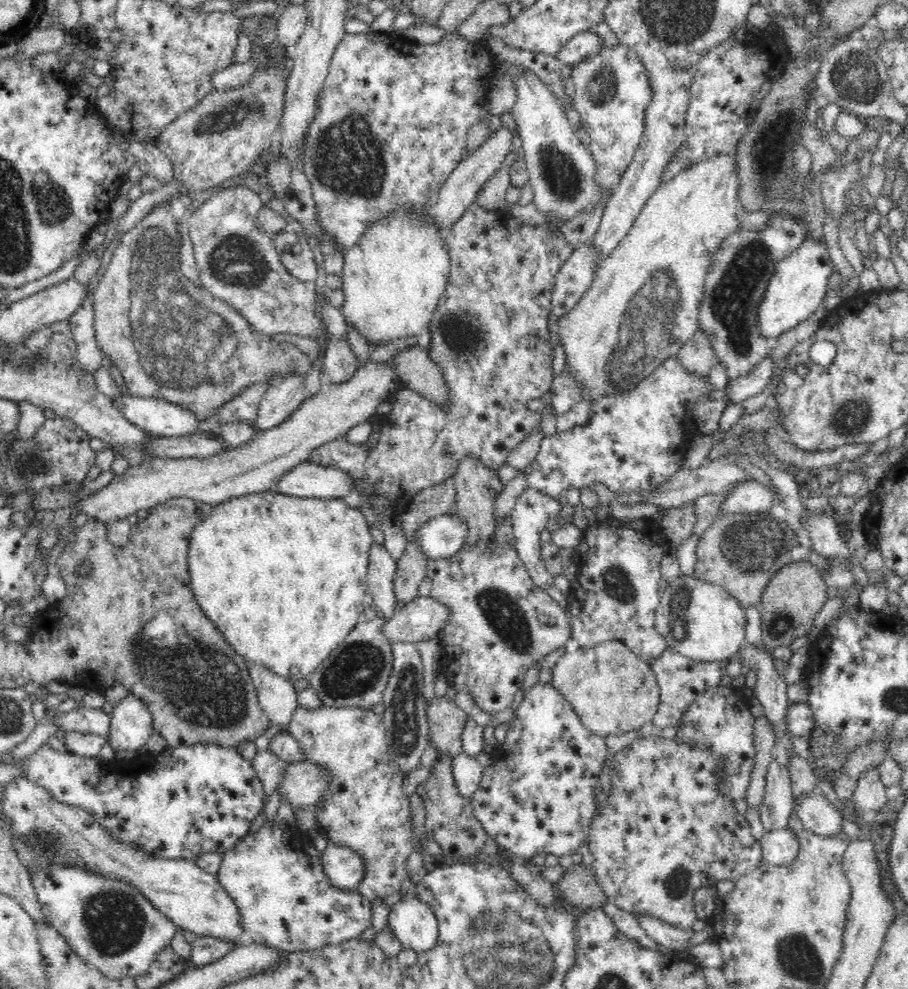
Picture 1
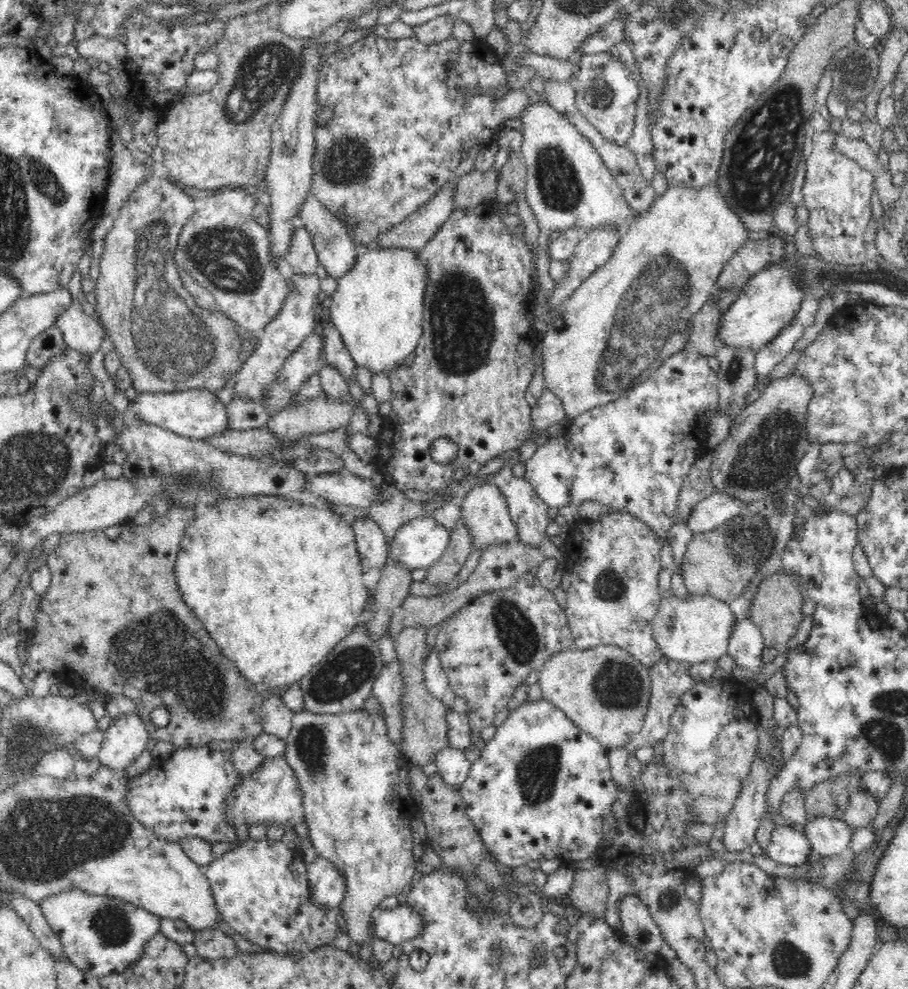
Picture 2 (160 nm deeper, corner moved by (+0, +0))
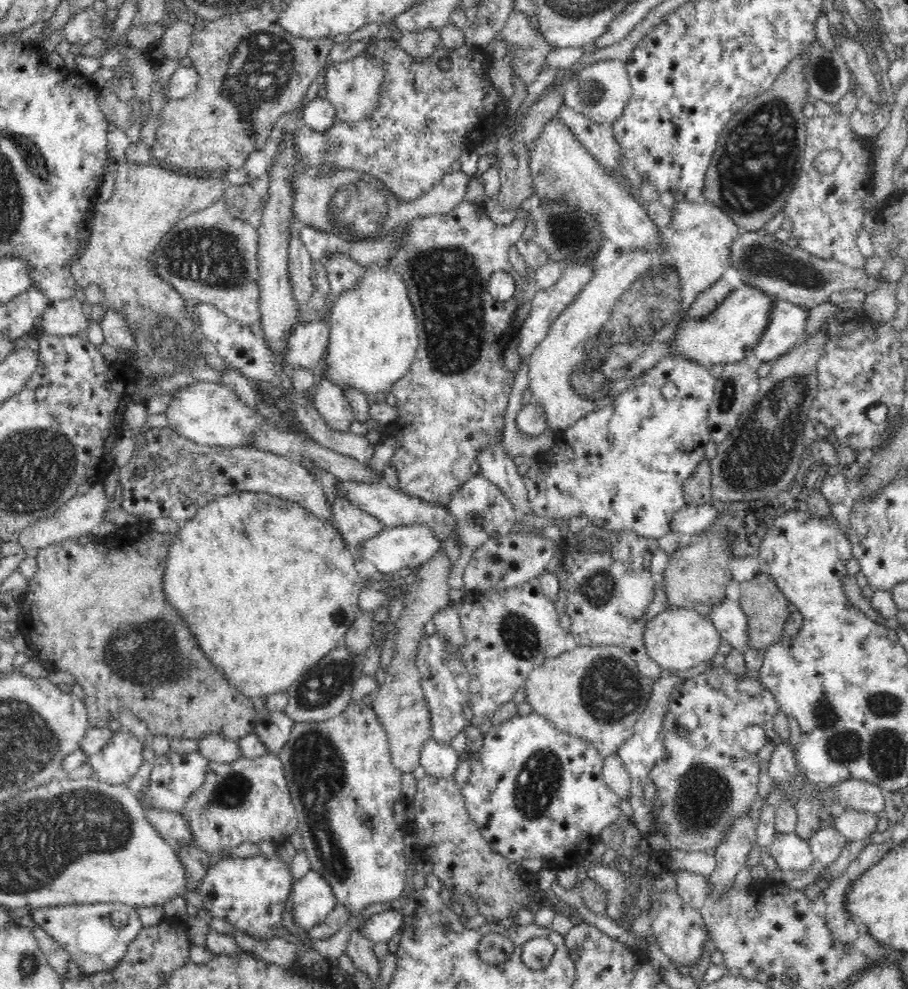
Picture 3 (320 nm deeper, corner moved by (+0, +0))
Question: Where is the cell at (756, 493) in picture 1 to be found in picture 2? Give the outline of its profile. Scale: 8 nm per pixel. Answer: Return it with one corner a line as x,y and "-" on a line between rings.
716,491
696,504
688,518
687,525
693,534
714,530
732,518
747,513
747,504
744,501
736,500
733,496

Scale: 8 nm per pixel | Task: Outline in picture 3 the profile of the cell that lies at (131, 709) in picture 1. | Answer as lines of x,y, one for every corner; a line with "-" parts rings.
120,727
102,750
87,757
92,767
91,776
112,786
127,784
143,763
142,750
145,744
128,729

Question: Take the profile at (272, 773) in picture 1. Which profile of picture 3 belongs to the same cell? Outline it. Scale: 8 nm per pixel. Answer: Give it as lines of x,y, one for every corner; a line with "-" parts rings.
207,734
198,739
198,753
217,763
228,764
243,756
239,744
220,734

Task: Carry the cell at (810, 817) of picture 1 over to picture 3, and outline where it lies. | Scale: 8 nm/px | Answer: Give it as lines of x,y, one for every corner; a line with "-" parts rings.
834,826
820,828
810,836
808,842
815,860
825,867
829,867
848,844
845,836

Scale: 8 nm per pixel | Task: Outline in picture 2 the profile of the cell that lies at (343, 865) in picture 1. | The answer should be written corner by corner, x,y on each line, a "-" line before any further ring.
321,856
307,864
307,871
309,893
313,902
330,910
339,908
346,892
344,875

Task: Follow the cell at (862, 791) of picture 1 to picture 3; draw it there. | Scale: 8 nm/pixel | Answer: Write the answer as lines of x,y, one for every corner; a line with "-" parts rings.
839,810
834,827
845,836
848,843
858,842
877,832
878,815
861,810

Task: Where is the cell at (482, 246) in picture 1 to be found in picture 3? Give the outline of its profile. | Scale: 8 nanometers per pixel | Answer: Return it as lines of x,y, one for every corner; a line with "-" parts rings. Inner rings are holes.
460,201
450,212
446,214
436,214
425,217
416,217
410,220
405,230
405,237
402,240
402,246
396,250
396,252
390,256
385,264
390,270
395,270
406,283
408,294
415,310
417,329
419,336
419,345
417,348
416,358
412,362
408,372
392,384
390,393
393,394
396,399
396,407
398,407
398,418
390,425
385,425
386,433
393,436
399,443
398,449
395,451
394,457
391,458
390,465
396,469
398,473
399,489
409,496
414,496
423,501
434,501
442,503
442,506
447,506
453,494
460,489
468,478
479,474
478,456
492,444
492,442
503,442
504,428
505,428
505,416
507,406
509,404
510,391
512,390
512,384
516,373
509,371
504,366
503,352
508,347
508,344
516,339
519,331
518,328
514,329
514,314
518,310
520,294
524,290
525,282
514,267
512,263
508,261
508,250
510,246
514,245
519,239
522,238
522,234
527,234
530,229
530,225
525,219
516,217
511,224
498,225
494,223
488,217
486,213
485,205
478,202
469,203
467,201
-
498,270
504,270
512,276
515,280
515,293
509,300
500,302
495,300
488,292
488,280
494,272

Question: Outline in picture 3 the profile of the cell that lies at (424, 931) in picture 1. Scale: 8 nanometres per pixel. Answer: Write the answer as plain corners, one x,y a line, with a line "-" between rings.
389,909
381,914
366,918
362,933
374,943
388,943
391,937
403,927
404,916
401,911

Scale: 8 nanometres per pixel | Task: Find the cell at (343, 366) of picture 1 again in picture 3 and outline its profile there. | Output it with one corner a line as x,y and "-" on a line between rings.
318,378
311,393
316,410
332,430
350,431
355,414
344,391
327,378

